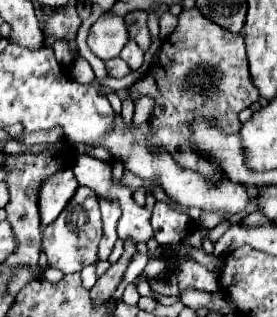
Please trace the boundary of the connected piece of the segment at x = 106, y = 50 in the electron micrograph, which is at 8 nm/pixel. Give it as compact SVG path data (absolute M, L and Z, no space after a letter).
M100 16L88 34L88 46L100 60L110 60L120 54L128 42L126 24L118 16Z

